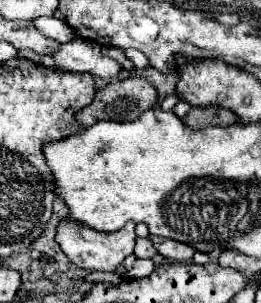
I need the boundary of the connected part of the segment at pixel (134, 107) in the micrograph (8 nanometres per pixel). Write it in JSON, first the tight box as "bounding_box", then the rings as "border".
{"bounding_box":[76,77,158,127],"border":[[[128,77],[112,81],[100,89],[94,101],[76,113],[82,127],[90,127],[98,121],[134,121],[144,111],[152,109],[158,101],[156,87],[144,77]]]}

